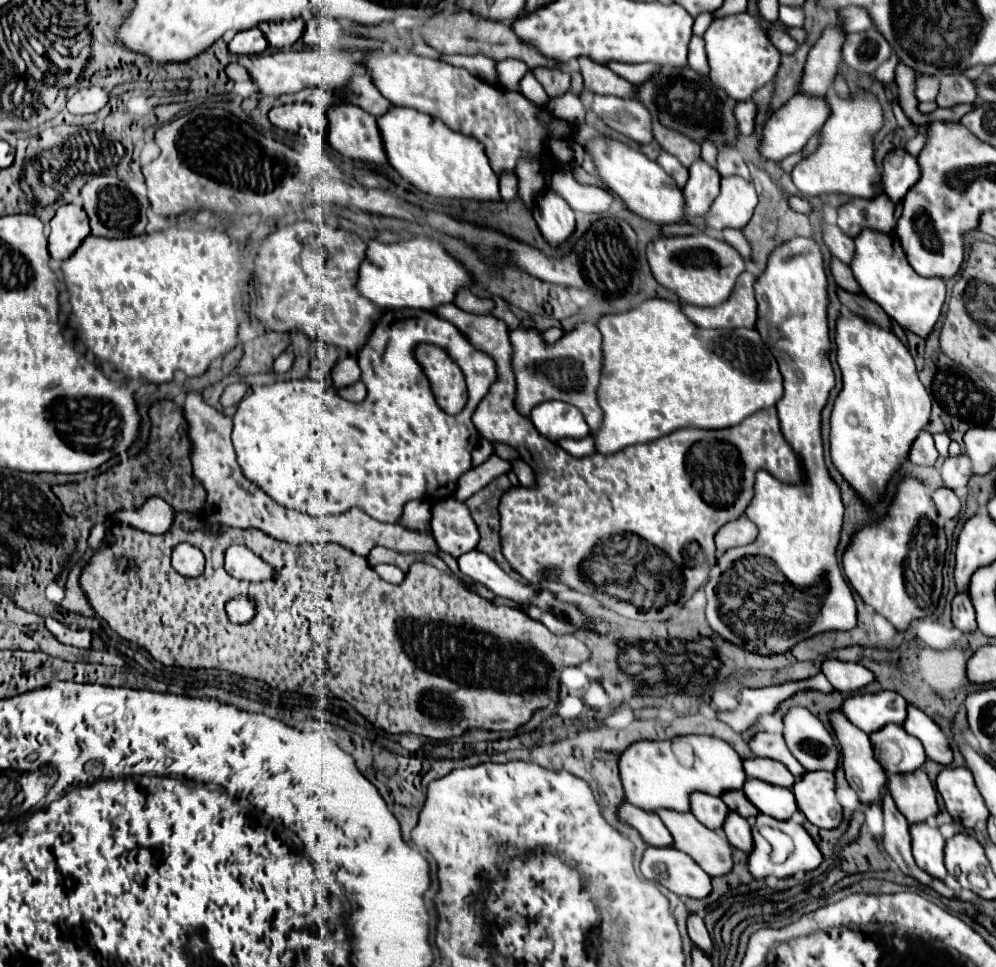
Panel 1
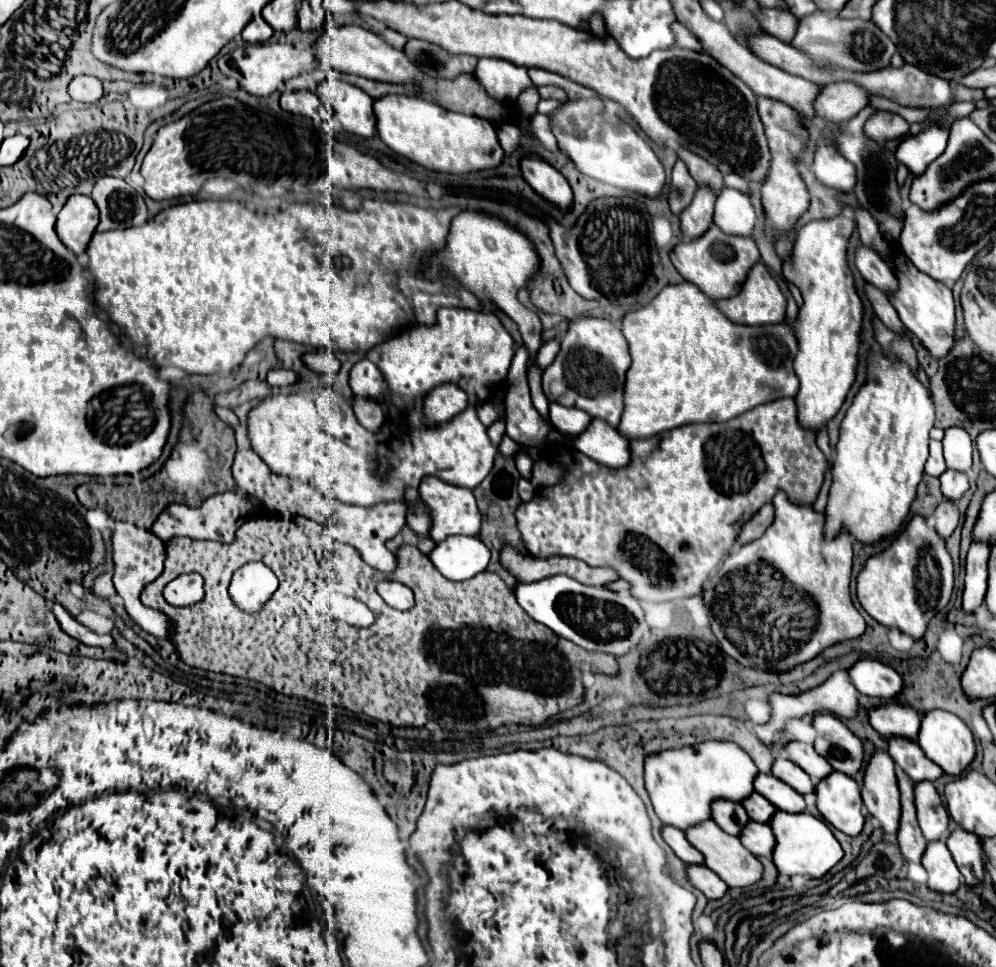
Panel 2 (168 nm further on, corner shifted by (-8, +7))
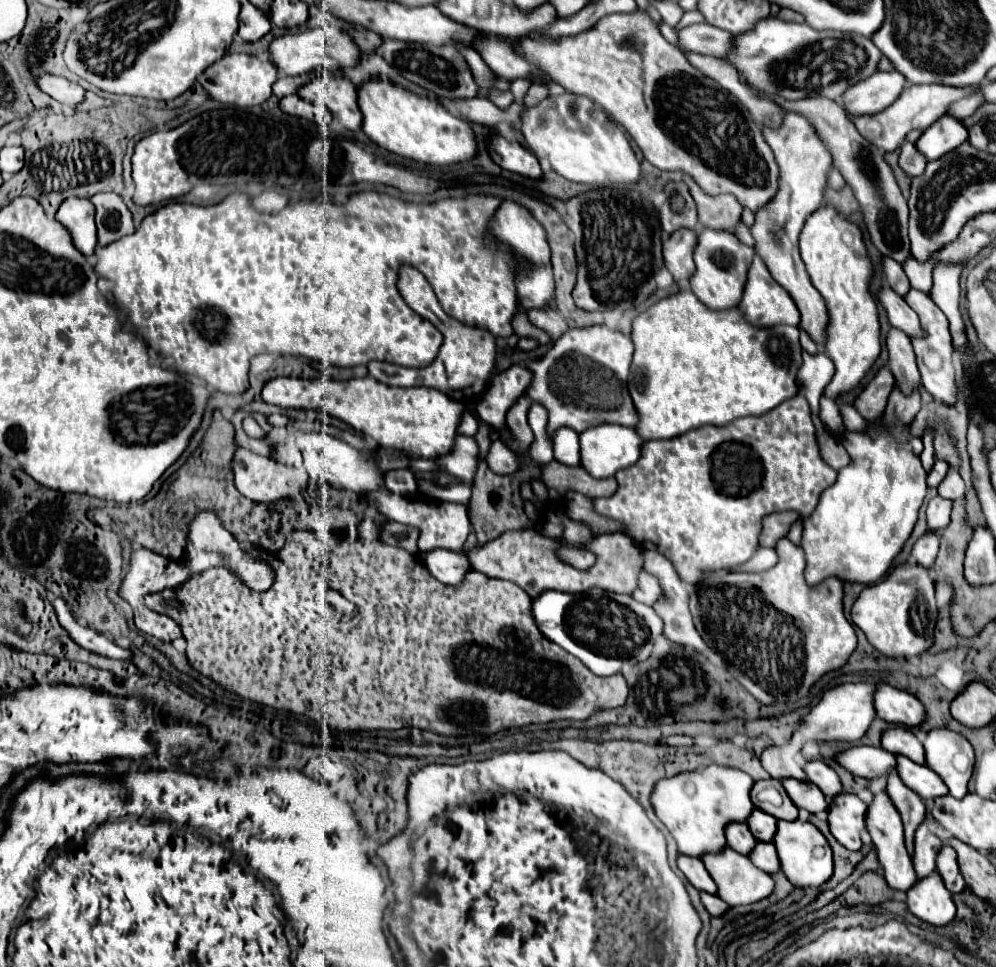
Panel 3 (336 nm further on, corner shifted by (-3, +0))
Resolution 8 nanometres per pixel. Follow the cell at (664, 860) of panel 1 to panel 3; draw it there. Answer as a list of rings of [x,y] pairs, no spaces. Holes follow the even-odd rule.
[[[701,892],[701,900],[711,916],[723,916],[729,910],[729,906],[719,896],[711,896],[707,892]]]

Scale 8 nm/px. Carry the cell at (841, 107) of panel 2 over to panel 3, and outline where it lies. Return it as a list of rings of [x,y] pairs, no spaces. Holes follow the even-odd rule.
[[[875,72],[843,94],[843,106],[849,114],[877,114],[891,106],[901,96],[903,88],[905,76],[901,72]]]

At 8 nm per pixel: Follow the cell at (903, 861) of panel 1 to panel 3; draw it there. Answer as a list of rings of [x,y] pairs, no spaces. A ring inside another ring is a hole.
[[[899,774],[889,776],[889,780],[887,780],[887,796],[891,798],[893,806],[901,814],[901,820],[903,820],[903,826],[905,826],[905,844],[907,844],[907,852],[911,854],[911,850],[913,850],[913,834],[919,828],[919,824],[925,820],[925,814],[927,814],[925,804],[919,798],[919,794],[915,794],[911,788],[907,788],[903,784]]]

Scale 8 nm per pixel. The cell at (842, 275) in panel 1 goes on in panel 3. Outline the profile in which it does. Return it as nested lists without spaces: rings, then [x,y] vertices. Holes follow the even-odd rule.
[[[891,328],[887,336],[887,348],[889,348],[889,368],[895,376],[897,388],[903,394],[911,394],[913,390],[919,390],[921,376],[913,354],[913,344],[907,338],[907,334],[903,334],[897,328]]]

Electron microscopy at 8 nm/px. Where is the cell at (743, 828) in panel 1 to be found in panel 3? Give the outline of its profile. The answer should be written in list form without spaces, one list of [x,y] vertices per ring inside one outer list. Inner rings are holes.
[[[757,842],[755,850],[749,854],[751,862],[761,868],[763,872],[767,874],[775,874],[781,870],[781,864],[779,864],[779,856],[777,856],[777,850],[773,844],[767,844],[767,842]]]

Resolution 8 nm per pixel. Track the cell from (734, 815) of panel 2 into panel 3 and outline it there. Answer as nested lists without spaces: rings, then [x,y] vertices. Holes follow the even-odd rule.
[[[729,824],[725,828],[725,836],[727,836],[727,846],[731,846],[735,852],[739,852],[743,856],[749,856],[749,852],[757,844],[757,840],[753,838],[747,824]]]

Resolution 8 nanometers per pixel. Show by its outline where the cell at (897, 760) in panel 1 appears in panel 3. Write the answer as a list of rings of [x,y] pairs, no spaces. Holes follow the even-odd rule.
[[[897,756],[897,774],[923,800],[949,794],[947,786],[943,786],[943,780],[933,770],[929,770],[927,766],[919,766],[905,756]]]

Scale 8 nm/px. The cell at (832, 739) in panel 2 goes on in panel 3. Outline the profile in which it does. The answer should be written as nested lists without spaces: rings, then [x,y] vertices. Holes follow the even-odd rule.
[[[853,746],[839,754],[839,764],[861,778],[879,778],[883,774],[891,774],[897,768],[895,754],[873,748],[873,746]]]

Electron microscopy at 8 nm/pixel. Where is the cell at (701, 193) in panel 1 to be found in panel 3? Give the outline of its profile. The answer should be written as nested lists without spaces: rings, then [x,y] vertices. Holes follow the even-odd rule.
[[[683,228],[669,238],[667,250],[663,250],[663,260],[667,270],[671,272],[673,280],[681,286],[687,284],[687,280],[695,272],[695,264],[693,264],[695,242],[697,242],[697,232]]]

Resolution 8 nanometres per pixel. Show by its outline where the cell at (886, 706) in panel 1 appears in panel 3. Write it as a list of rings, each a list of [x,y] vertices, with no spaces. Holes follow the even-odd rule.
[[[903,726],[885,730],[881,746],[885,750],[889,750],[891,754],[901,754],[901,756],[911,758],[915,764],[925,764],[923,744],[919,742],[919,738],[911,730],[907,730]]]

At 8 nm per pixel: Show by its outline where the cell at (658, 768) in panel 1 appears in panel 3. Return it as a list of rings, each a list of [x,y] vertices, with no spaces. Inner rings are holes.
[[[707,766],[707,770],[695,770],[691,774],[679,774],[675,778],[657,784],[651,796],[655,814],[669,828],[671,836],[677,840],[679,852],[685,856],[701,858],[703,854],[721,852],[725,842],[725,826],[731,822],[747,822],[753,812],[753,802],[749,792],[753,780],[741,770],[727,770],[725,766]]]

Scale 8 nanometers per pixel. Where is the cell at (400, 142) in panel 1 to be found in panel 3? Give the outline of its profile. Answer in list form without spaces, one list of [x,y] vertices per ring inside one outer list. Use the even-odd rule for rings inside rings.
[[[369,78],[357,88],[357,104],[363,114],[361,130],[381,148],[427,164],[453,164],[475,156],[475,140],[469,124],[445,110],[429,96],[419,96],[391,80]]]

